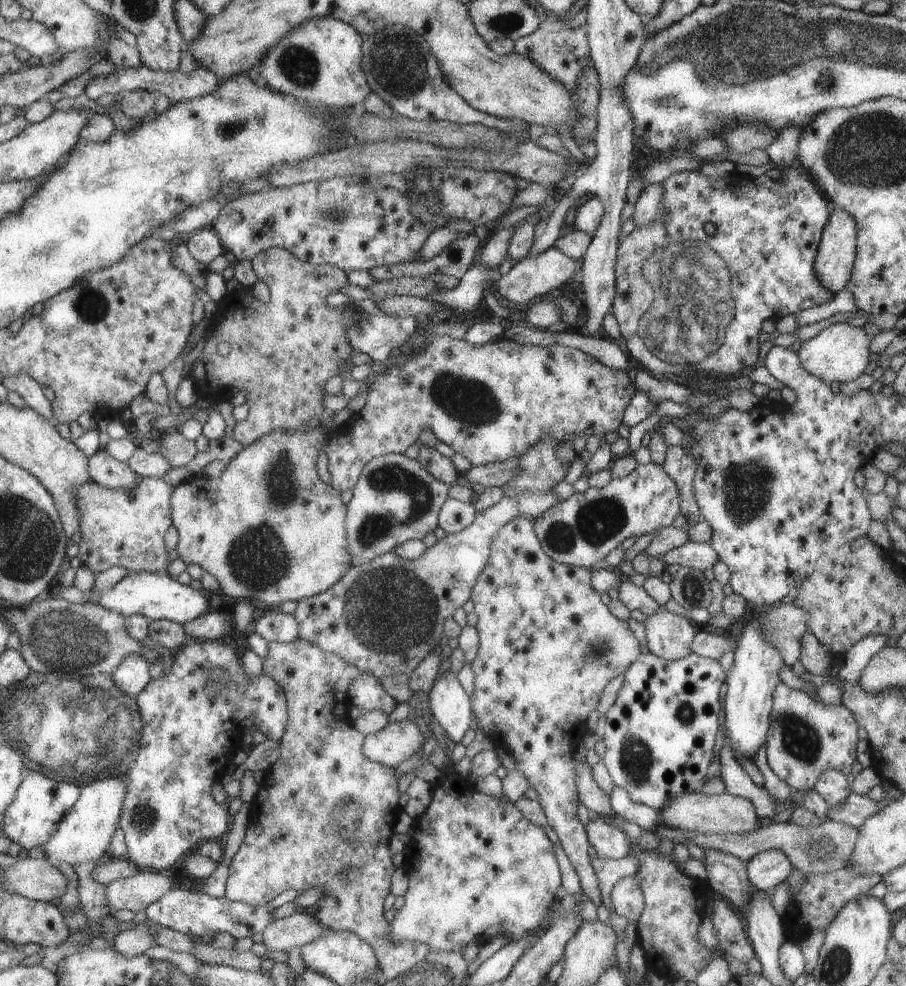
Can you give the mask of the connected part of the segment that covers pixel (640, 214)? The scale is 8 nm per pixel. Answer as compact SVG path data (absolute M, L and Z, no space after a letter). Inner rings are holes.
M660 183L646 184L635 202L633 222L636 227L649 225L664 212L663 186Z

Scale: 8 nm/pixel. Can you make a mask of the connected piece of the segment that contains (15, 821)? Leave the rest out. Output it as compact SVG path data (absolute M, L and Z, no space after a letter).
M30 770L23 786L19 788L18 800L8 809L5 835L28 851L34 846L45 847L59 831L59 824L68 812L79 802L83 789L84 786L80 783L64 784L47 773Z

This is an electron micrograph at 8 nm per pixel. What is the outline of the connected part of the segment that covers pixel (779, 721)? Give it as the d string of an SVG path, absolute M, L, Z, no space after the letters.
M783 682L775 688L771 710L771 728L767 734L767 762L776 776L795 791L812 790L820 776L830 769L848 776L856 760L858 725L849 708L822 704L802 690L794 690Z

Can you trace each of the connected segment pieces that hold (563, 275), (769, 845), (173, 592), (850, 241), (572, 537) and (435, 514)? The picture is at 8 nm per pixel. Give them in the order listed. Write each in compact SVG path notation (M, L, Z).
M553 246L540 254L527 255L523 259L517 260L508 274L500 275L494 280L493 290L500 292L504 298L512 300L514 304L526 304L536 296L541 297L550 290L564 286L570 278L577 278L582 263L582 258L576 260L568 257Z
M826 818L818 826L813 826L813 827L803 827L803 826L794 824L790 822L790 820L788 820L783 823L771 823L767 826L756 827L754 830L751 830L750 832L741 832L741 833L734 833L734 834L726 833L723 835L715 835L710 833L706 833L706 834L690 833L690 832L683 832L683 833L689 833L688 836L690 836L690 838L692 838L692 840L694 840L694 842L703 849L714 849L726 854L731 854L732 856L735 856L736 858L739 858L744 862L748 862L755 854L758 854L759 852L762 852L762 851L767 851L770 849L778 849L778 850L784 851L789 856L789 859L791 860L791 863L793 864L793 866L799 869L800 871L804 872L805 874L805 873L831 873L832 871L846 867L847 863L849 862L850 855L852 854L852 851L855 849L855 844L859 835L859 830L857 828L854 828L853 826L850 826L849 824L841 823L841 822Z
M140 571L126 575L115 587L107 592L89 591L91 602L102 605L111 611L118 611L126 618L132 615L142 615L152 621L171 620L183 625L198 616L203 615L208 608L208 600L200 591L192 590L190 585L183 585L177 578L166 572Z
M834 208L823 232L820 254L815 258L815 275L830 291L843 291L854 270L858 224L851 214Z
M636 465L628 476L613 478L602 488L589 487L543 512L535 522L535 533L553 561L591 567L608 556L626 538L655 534L669 527L680 512L680 491L663 465Z
M385 454L363 468L348 503L346 518L351 564L361 565L390 552L400 543L418 539L439 526L439 512L447 502L449 485L432 476L418 459L402 454Z

